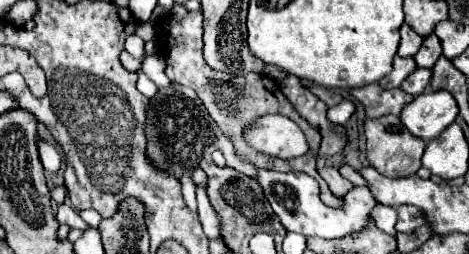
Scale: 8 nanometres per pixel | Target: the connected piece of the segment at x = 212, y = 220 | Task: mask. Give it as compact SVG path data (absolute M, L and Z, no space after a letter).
M196 188L196 196L198 196L198 214L200 214L200 222L204 228L204 234L208 238L218 238L220 234L220 218L218 214L212 210L206 190L204 188Z

